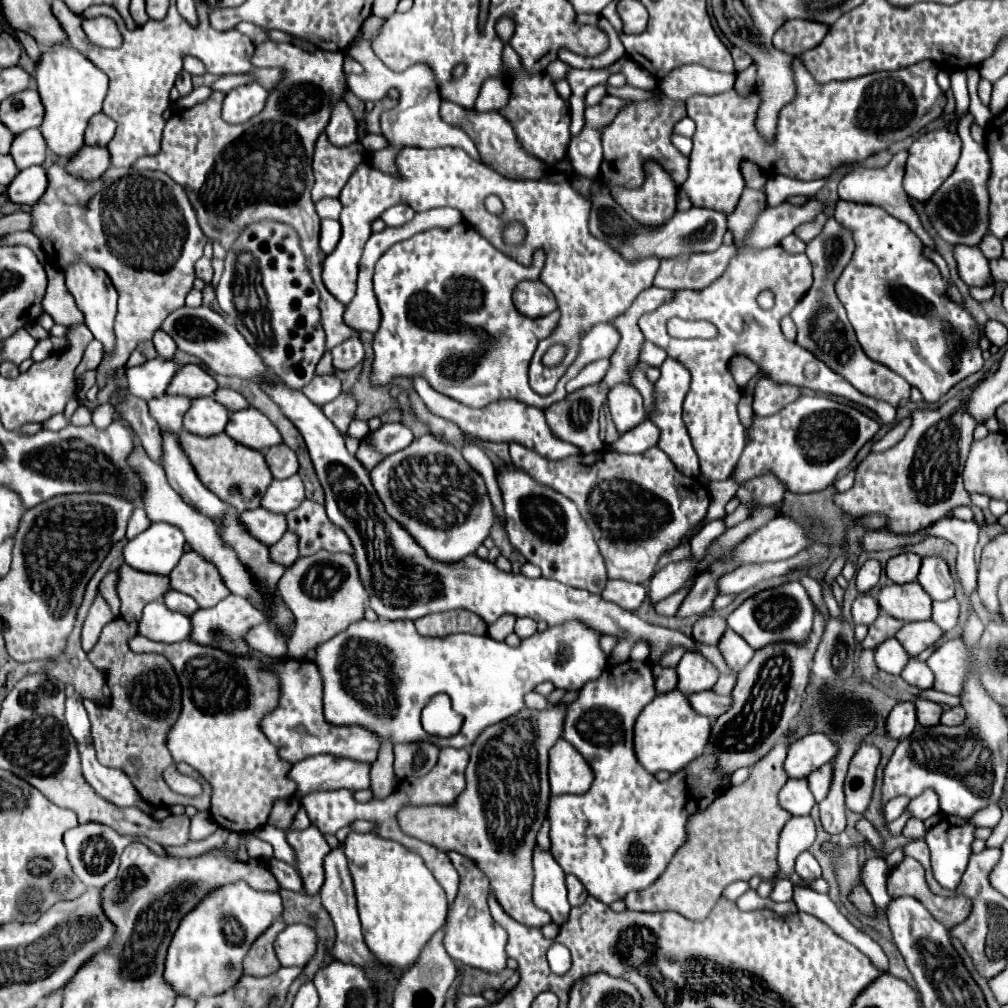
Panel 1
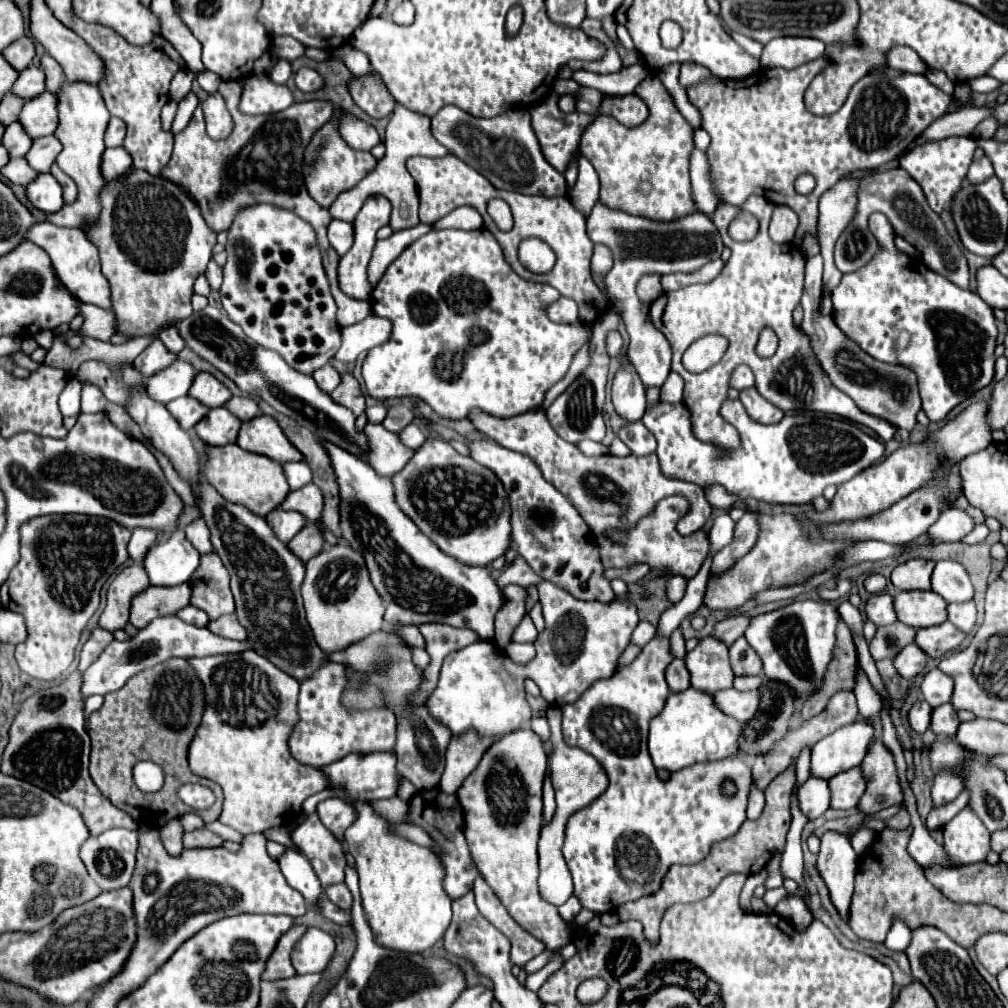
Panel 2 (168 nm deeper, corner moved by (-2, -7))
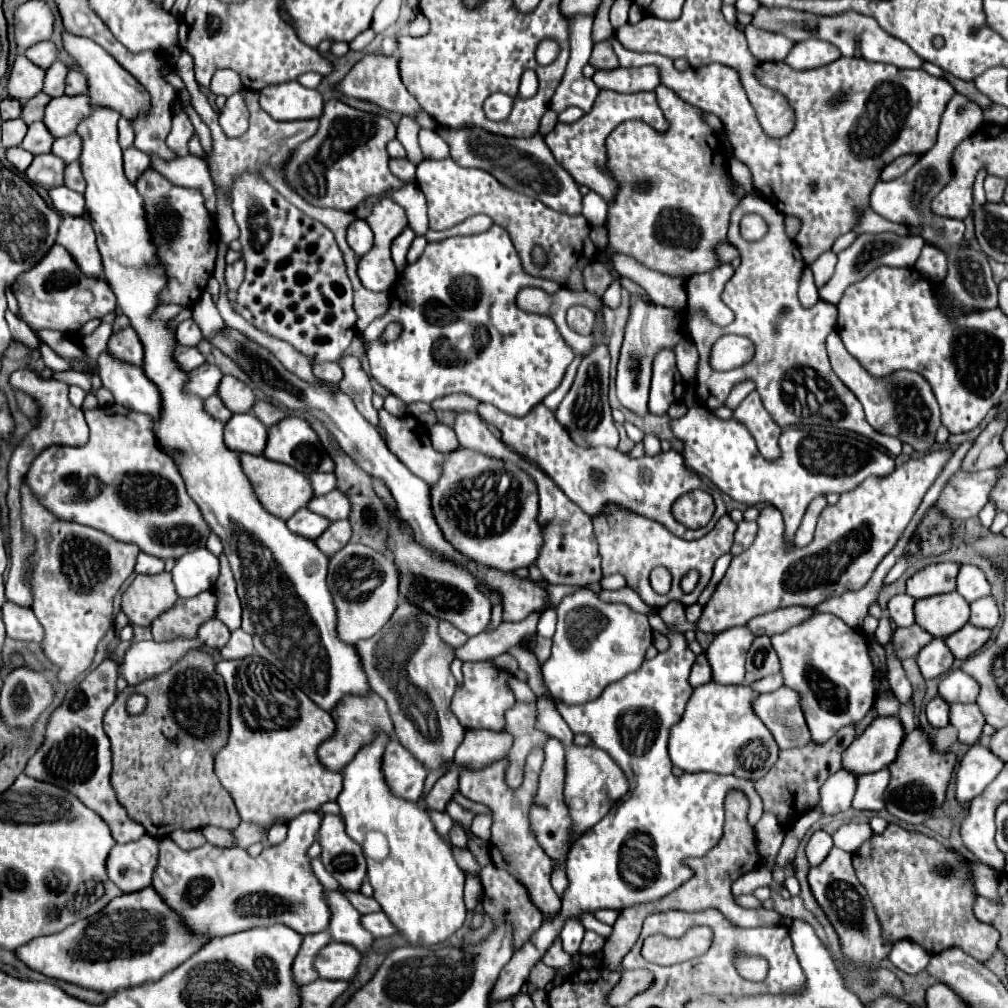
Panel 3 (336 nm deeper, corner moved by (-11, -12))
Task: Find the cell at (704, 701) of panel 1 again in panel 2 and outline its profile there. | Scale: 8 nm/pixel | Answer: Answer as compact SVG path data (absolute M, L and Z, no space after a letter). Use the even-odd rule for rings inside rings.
M726 689L726 691L718 691L714 695L714 705L728 717L738 719L740 723L746 723L746 719L750 719L750 715L754 713L754 707L758 707L758 691L734 691L734 689Z

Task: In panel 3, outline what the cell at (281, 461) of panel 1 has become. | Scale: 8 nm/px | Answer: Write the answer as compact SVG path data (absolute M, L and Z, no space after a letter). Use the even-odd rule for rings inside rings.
M315 474L315 476L309 476L309 478L311 478L313 490L315 490L315 496L327 494L327 492L337 488L337 478L333 474Z

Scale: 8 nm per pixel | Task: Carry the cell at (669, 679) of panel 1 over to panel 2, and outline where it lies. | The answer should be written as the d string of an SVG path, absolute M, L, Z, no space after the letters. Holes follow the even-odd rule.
M674 659L666 669L666 683L672 693L686 691L690 687L690 675L686 671L684 659Z

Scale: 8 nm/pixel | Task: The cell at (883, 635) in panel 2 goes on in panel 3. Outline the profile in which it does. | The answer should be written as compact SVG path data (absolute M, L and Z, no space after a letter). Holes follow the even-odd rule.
M913 624L909 628L899 628L893 636L893 646L895 646L895 654L897 658L905 660L911 656L917 656L919 650L923 646L927 646L933 640L933 636L929 632L925 632L921 626Z

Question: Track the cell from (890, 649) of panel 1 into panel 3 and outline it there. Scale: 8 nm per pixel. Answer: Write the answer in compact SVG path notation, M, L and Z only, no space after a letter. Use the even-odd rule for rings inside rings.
M935 638L931 644L927 644L927 648L923 648L917 656L917 664L921 668L921 674L925 678L937 678L941 674L945 674L951 664L953 664L953 654L947 648L943 638Z

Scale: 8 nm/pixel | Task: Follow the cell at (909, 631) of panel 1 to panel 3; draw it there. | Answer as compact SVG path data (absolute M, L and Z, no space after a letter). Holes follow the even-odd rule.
M965 624L959 632L945 638L945 642L951 648L955 658L965 660L971 654L975 654L979 648L983 648L985 642L989 640L989 636L991 636L989 628L977 628L973 624Z

